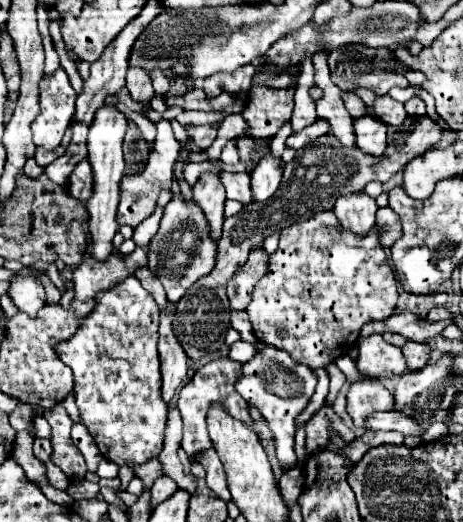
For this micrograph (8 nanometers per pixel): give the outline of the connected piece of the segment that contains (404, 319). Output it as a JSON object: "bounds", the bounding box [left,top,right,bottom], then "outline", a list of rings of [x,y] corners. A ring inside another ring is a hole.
{"bounds":[359,312,447,342],"outline":[[[403,312],[403,314],[393,314],[387,320],[373,320],[371,324],[365,324],[361,328],[359,340],[371,336],[371,334],[383,334],[383,332],[399,332],[401,336],[405,336],[407,340],[415,340],[415,342],[425,342],[429,338],[441,336],[441,332],[445,330],[447,322],[425,322],[425,320],[417,320],[415,314],[411,312]]]}

